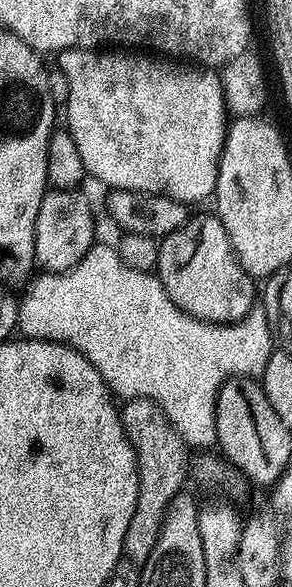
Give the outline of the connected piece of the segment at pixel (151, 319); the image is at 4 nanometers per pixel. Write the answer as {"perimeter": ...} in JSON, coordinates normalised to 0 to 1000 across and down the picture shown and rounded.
{"perimeter":[[[349,411],[325,412],[322,422],[274,445],[274,451],[260,451],[243,462],[223,462],[216,468],[120,467],[86,484],[82,494],[89,497],[68,503],[62,520],[62,554],[55,564],[65,572],[96,578],[161,578],[182,584],[216,584],[247,595],[260,595],[315,620],[329,629],[329,635],[342,635],[342,642],[363,652],[363,658],[377,661],[380,668],[408,681],[428,683],[462,676],[493,676],[497,680],[534,683],[534,690],[548,690],[548,697],[568,705],[575,717],[603,731],[613,744],[623,746],[623,753],[651,765],[719,765],[743,756],[740,676],[764,652],[777,652],[788,646],[880,647],[904,635],[904,622],[918,622],[918,608],[945,595],[938,574],[925,569],[918,547],[904,540],[904,526],[894,520],[873,520],[836,542],[805,550],[702,550],[685,547],[671,540],[620,530],[586,513],[538,467],[483,462],[479,458],[438,458],[438,451],[425,451],[425,445],[411,445],[401,419],[377,416],[373,421],[370,416],[349,414]]]}

